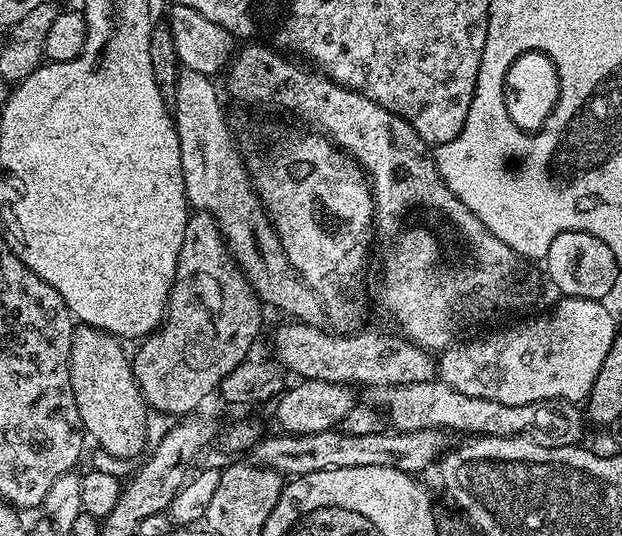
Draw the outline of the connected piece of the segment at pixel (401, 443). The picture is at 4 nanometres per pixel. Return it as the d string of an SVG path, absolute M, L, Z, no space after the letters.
M443 428L418 429L413 432L400 432L395 430L377 430L370 434L352 434L341 430L331 432L315 432L314 434L302 434L293 436L291 434L275 434L269 438L259 440L254 447L257 465L272 468L275 472L283 474L288 478L314 474L318 470L334 470L335 468L353 468L354 466L386 466L387 468L400 468L403 472L420 474L423 468L428 468L437 463L443 457L449 447L449 433Z

